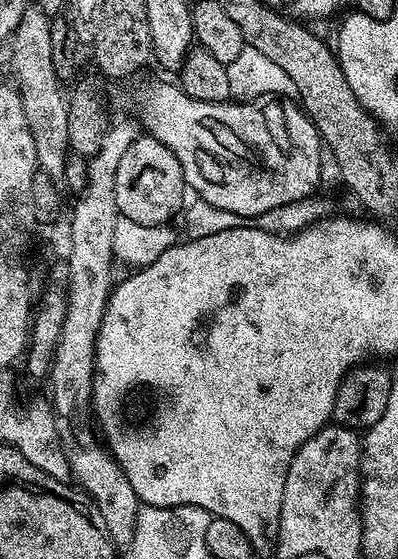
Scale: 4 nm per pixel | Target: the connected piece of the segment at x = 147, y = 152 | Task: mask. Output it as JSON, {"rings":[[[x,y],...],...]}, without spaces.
{"rings":[[[143,133],[125,149],[121,165],[117,165],[117,209],[120,215],[145,226],[166,224],[175,210],[184,206],[185,184],[177,157],[161,141]]]}

